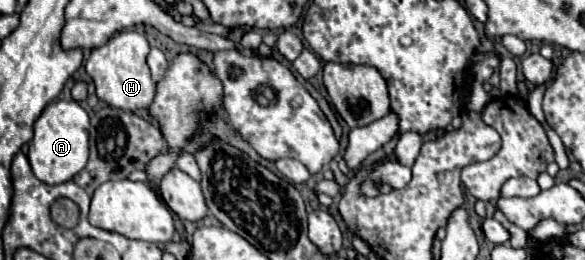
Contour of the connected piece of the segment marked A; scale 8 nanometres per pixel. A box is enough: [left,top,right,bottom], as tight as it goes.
[28,100,88,184]

